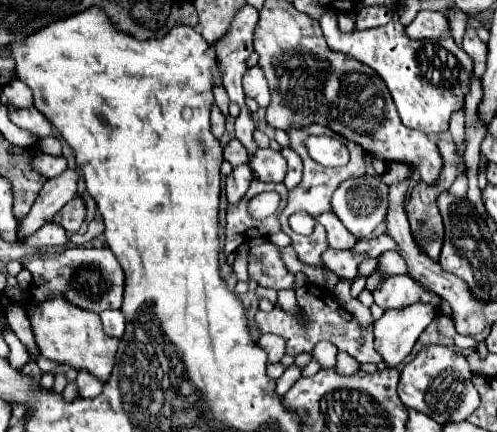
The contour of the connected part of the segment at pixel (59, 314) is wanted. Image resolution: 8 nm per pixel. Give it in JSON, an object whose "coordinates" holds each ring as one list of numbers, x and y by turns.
{"coordinates":[[24,295,22,307,26,309,26,315,32,323,32,331,36,337,36,345,44,357,52,361,60,361,64,365,72,365,76,369,88,369,102,381,110,377,110,371,114,367,114,355,118,349,118,339,108,337,104,333,100,317,94,311,72,307,68,299,64,299,62,295,46,299,44,303,38,303,38,307,34,307,30,313,28,313,28,303,30,303,30,297]]}

